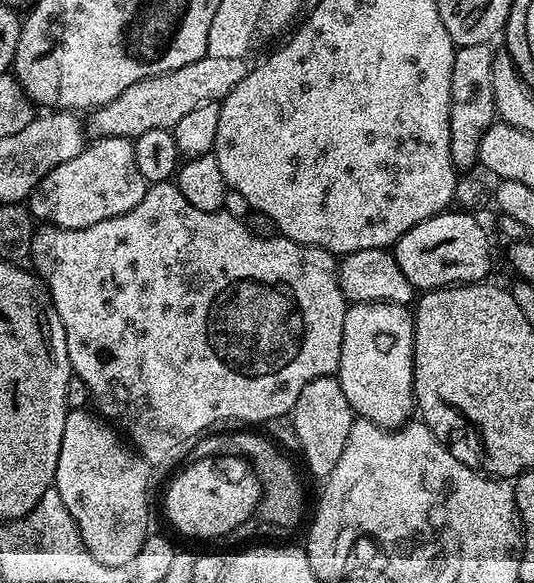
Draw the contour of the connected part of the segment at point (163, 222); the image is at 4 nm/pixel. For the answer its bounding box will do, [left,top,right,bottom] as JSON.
[31,181,347,467]

